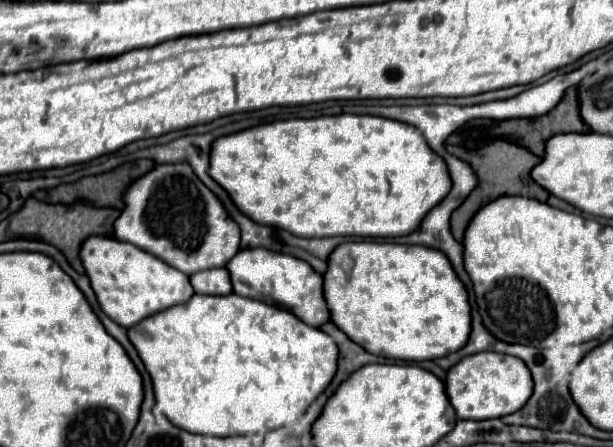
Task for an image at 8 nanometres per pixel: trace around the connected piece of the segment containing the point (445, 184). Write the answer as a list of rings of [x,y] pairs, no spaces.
[[[340,114],[340,116],[320,116],[320,118],[292,118],[292,120],[278,120],[270,124],[260,124],[254,128],[246,128],[234,134],[226,134],[214,140],[214,146],[210,148],[210,176],[234,198],[234,204],[242,214],[248,214],[250,220],[258,224],[266,224],[272,228],[282,228],[294,236],[302,238],[324,238],[324,236],[362,236],[362,238],[394,238],[394,236],[406,236],[414,228],[418,228],[420,220],[426,216],[426,212],[432,210],[450,190],[452,182],[448,178],[446,164],[440,156],[436,156],[426,140],[422,138],[422,132],[414,126],[380,118],[380,116],[358,116],[358,114]]]

